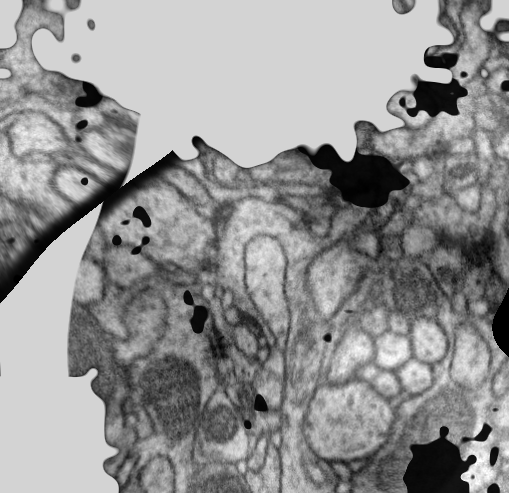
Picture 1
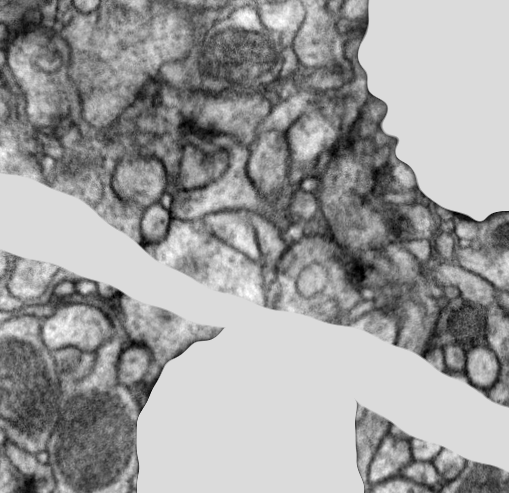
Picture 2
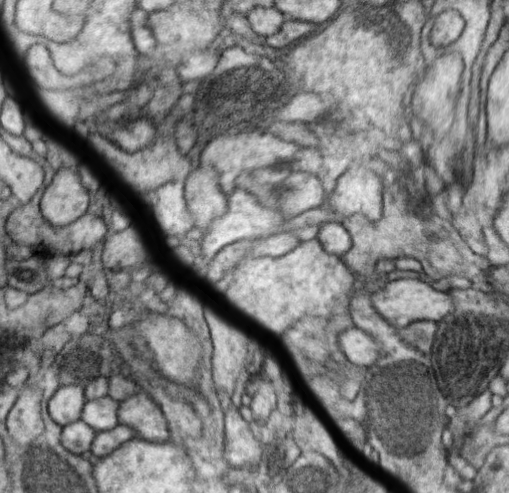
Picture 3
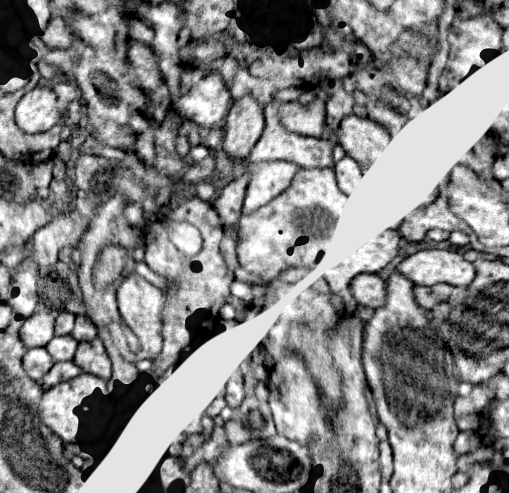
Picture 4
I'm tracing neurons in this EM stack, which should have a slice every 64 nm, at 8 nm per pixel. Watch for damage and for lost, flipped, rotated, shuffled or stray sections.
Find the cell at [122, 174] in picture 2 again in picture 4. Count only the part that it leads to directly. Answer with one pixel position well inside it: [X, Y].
[362, 139]

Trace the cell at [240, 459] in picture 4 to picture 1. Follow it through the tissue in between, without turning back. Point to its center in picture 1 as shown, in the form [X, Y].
[222, 431]

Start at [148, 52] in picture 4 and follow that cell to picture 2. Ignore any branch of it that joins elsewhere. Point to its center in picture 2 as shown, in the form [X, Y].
[352, 195]

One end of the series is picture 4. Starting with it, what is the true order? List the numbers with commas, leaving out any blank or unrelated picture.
4, 2, 3, 1

